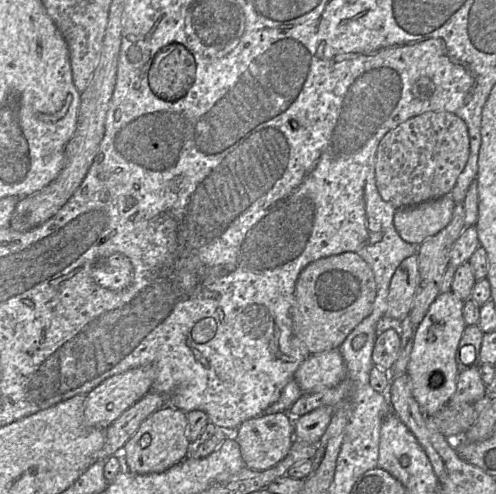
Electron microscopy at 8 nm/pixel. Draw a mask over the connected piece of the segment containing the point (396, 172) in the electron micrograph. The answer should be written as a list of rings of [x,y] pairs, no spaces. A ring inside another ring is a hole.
[[[426,112],[390,130],[376,152],[375,178],[382,199],[396,209],[449,194],[470,154],[466,123],[450,112]]]

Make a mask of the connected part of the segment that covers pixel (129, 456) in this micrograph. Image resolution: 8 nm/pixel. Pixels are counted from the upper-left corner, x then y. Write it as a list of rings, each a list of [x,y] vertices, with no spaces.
[[[164,406],[147,417],[126,442],[120,454],[124,469],[133,474],[162,473],[188,457],[193,444],[187,437],[187,413]]]

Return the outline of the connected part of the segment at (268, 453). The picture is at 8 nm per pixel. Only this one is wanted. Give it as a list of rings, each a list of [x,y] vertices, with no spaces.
[[[286,412],[260,415],[243,422],[234,432],[243,461],[249,469],[265,471],[277,465],[288,454],[294,441],[293,417]]]

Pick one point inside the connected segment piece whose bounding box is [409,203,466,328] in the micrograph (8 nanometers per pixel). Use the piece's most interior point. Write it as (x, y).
(434, 253)

